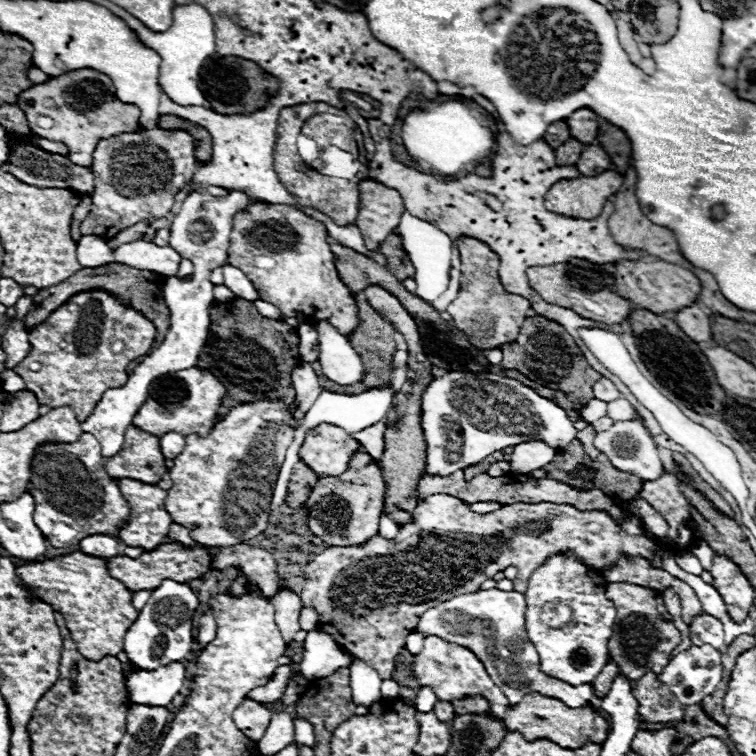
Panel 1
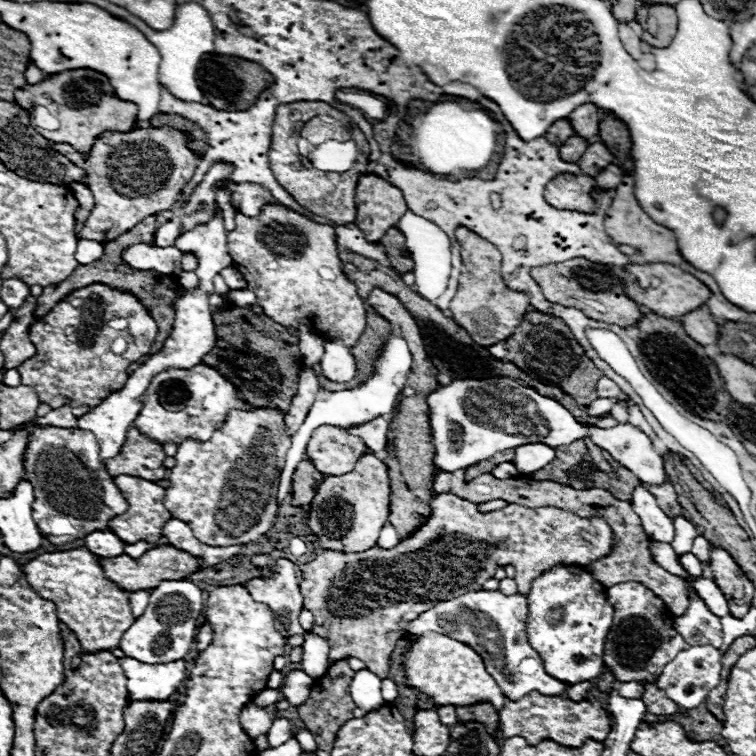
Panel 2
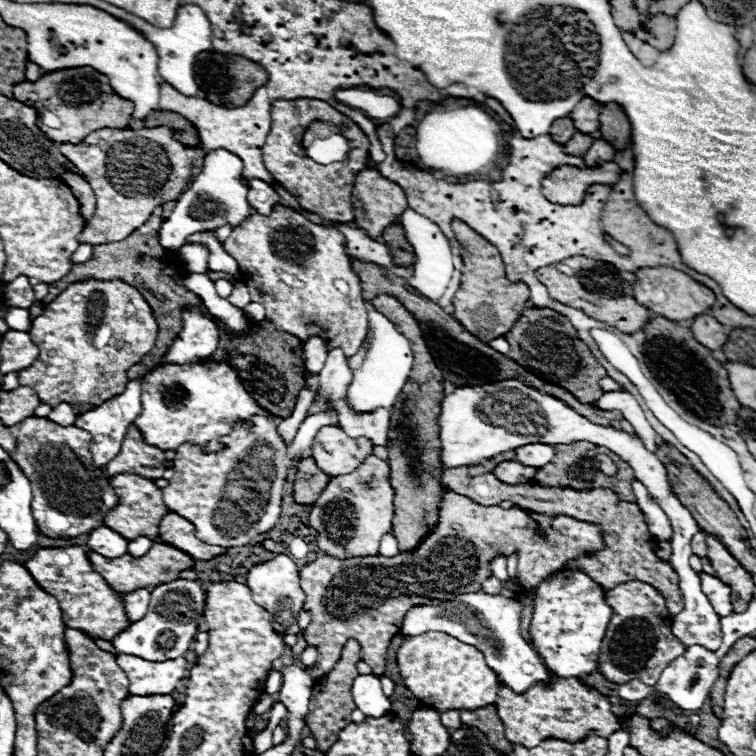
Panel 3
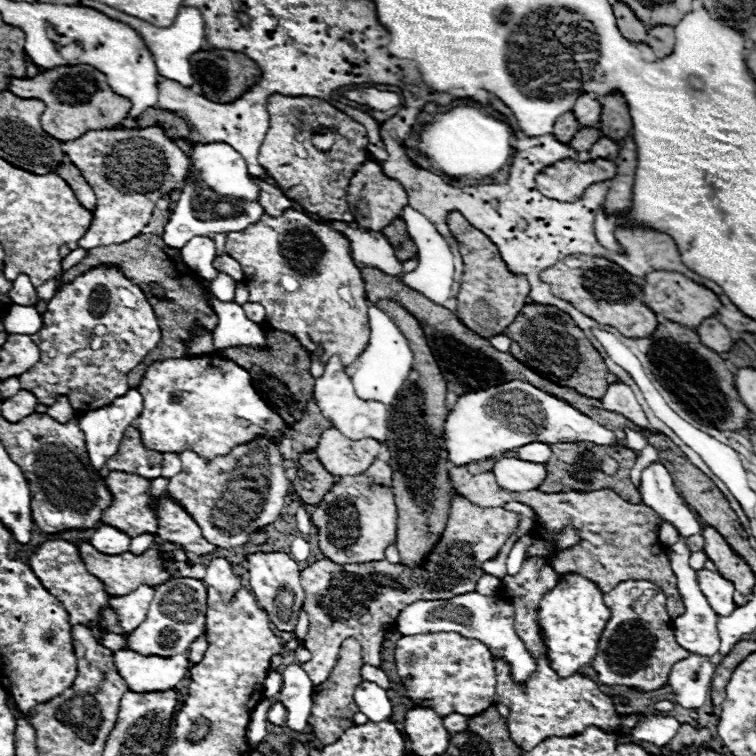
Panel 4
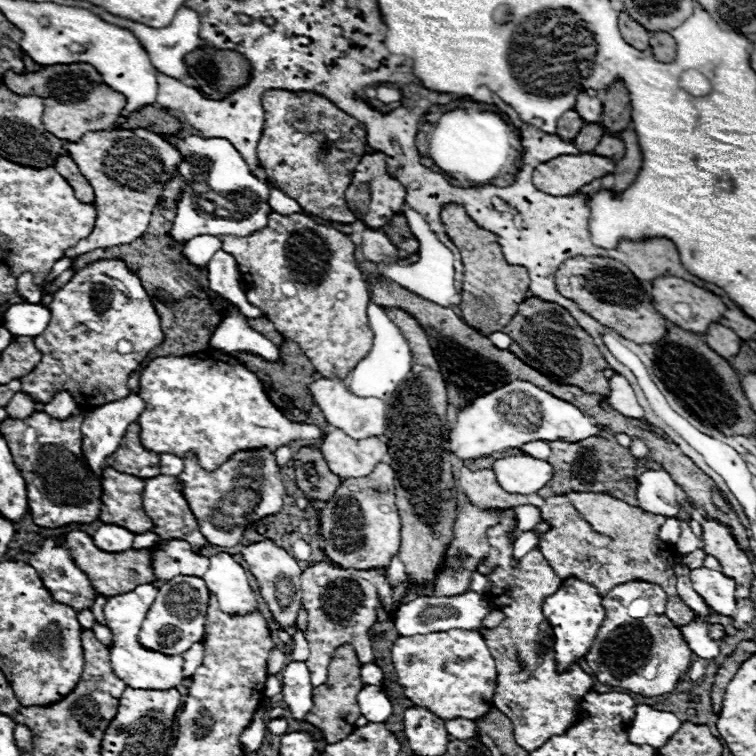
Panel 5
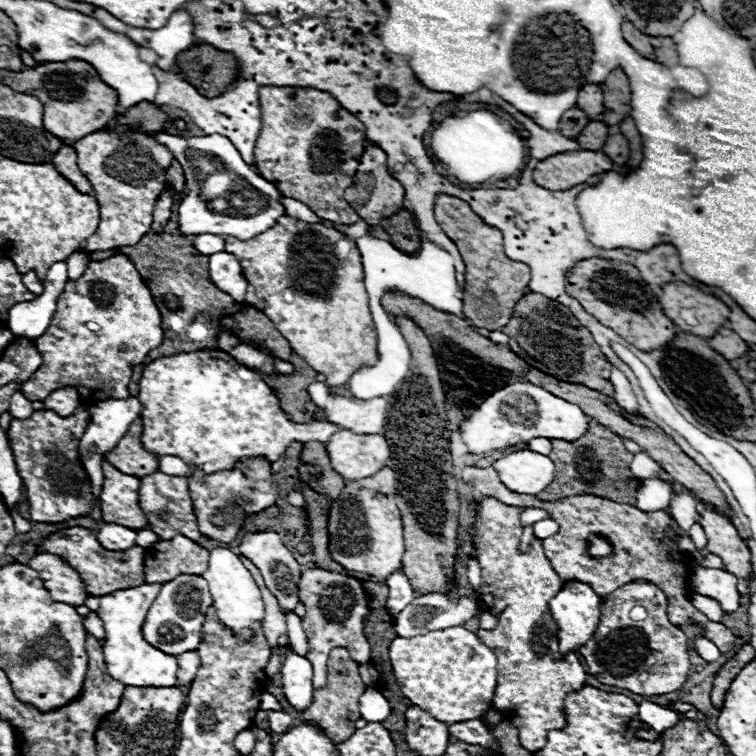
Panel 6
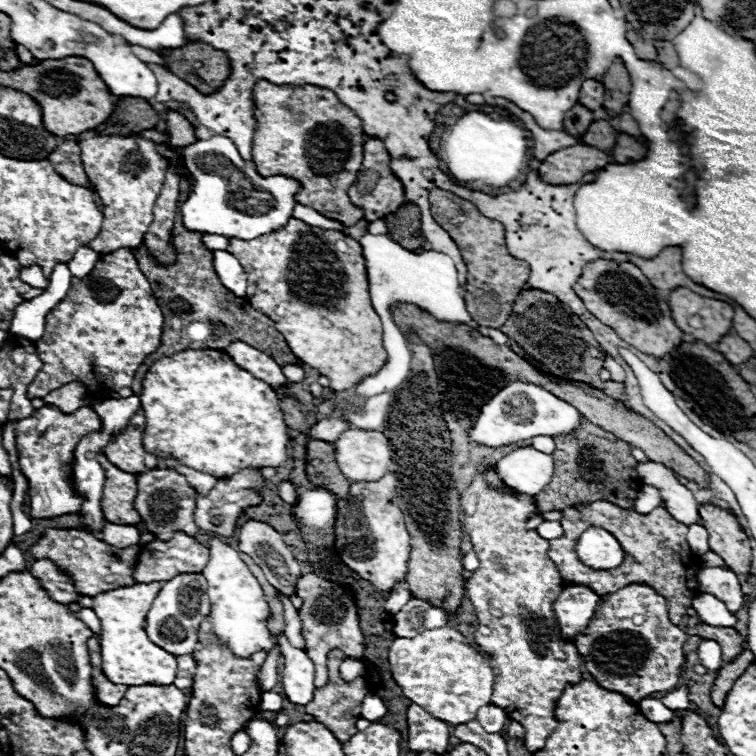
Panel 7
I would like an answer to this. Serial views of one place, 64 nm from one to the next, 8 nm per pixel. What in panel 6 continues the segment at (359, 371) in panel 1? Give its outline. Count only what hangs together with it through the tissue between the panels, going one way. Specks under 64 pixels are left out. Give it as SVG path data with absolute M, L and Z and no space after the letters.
M312 382L308 394L326 412L326 420L356 434L382 434L386 418L386 398L352 400L332 394L326 382Z

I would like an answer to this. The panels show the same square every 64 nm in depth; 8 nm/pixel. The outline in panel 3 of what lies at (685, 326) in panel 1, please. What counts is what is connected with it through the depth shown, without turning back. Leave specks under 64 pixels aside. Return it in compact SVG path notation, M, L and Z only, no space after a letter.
M702 314L702 316L694 318L690 324L690 330L692 330L694 338L710 350L720 350L724 346L724 342L728 340L726 328L710 314Z

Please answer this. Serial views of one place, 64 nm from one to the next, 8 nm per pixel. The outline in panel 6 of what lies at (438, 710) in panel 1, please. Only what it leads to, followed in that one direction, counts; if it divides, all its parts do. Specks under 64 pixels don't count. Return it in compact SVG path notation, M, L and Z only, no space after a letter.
M468 720L468 722L456 722L448 726L450 736L454 736L456 740L468 742L468 744L478 744L484 746L486 750L490 750L492 754L496 754L500 750L498 740L486 730L486 726L480 720Z

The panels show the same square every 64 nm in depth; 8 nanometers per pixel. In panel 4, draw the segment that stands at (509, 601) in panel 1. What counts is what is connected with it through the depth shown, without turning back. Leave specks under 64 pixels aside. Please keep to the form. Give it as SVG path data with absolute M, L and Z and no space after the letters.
M478 592L460 594L450 600L428 600L428 602L412 602L406 606L396 618L396 630L402 636L416 636L416 634L430 634L430 632L458 632L466 638L482 640L490 646L492 656L504 656L512 666L512 676L516 682L524 682L534 670L536 664L520 638L514 632L514 612L512 606L496 596L482 596Z

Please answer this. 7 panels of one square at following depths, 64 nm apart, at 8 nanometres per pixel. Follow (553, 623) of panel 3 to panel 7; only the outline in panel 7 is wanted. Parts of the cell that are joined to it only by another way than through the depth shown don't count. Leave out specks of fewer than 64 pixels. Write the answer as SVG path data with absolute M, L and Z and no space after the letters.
M568 584L554 602L554 612L562 634L574 640L576 634L584 632L584 628L594 616L598 602L600 602L600 596L594 594L588 586Z

